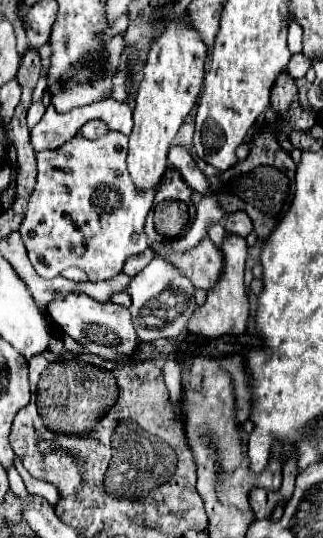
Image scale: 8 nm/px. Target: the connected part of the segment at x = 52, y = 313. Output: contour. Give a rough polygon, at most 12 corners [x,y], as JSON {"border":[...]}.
{"border":[[68,293],[48,317],[84,351],[124,361],[136,347],[128,309]]}

